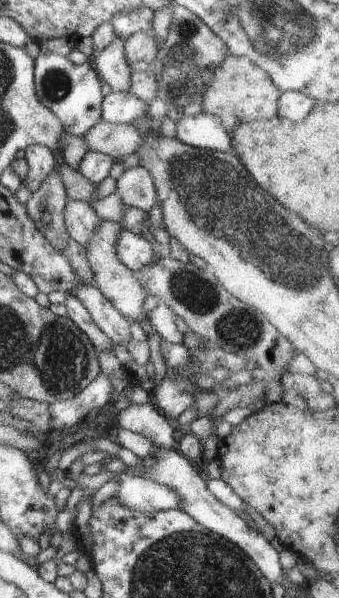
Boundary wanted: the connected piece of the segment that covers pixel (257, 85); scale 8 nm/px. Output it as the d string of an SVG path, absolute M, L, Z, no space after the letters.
M228 55L215 68L212 80L202 96L202 112L214 114L221 118L224 129L231 134L232 130L246 121L271 119L278 116L278 102L282 90L279 90L269 74L259 66L255 66L250 58L235 58Z

